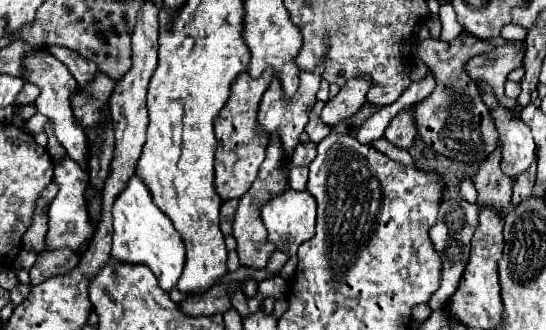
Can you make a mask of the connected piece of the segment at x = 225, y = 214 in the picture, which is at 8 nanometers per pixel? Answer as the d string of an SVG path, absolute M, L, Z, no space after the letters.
M229 199L221 207L221 231L223 231L223 235L233 233L233 217L237 211L237 203L239 203L239 199Z

